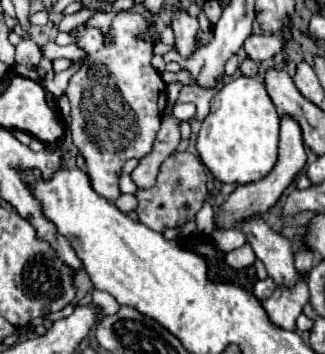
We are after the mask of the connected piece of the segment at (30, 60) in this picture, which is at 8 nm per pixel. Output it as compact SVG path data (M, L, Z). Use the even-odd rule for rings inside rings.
M24 32L20 44L16 46L16 64L36 68L40 58L42 58L42 48L28 36L28 32Z

